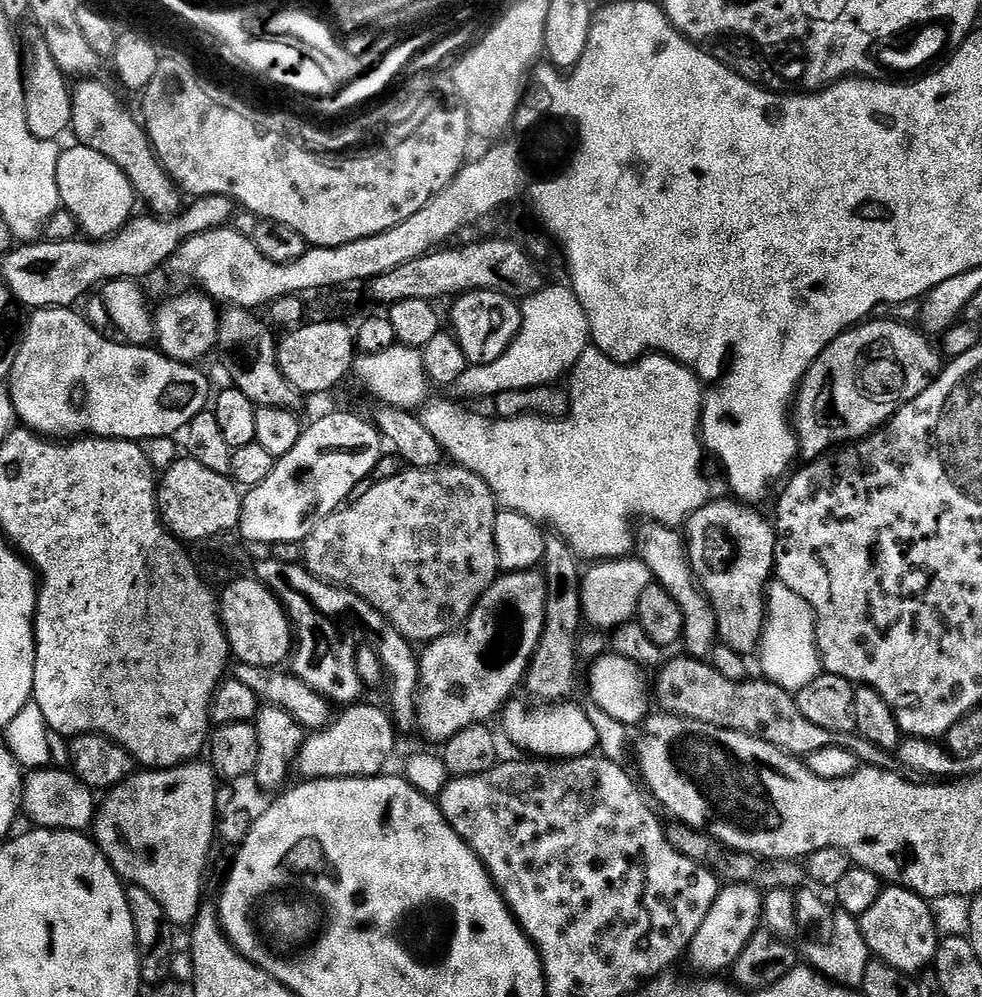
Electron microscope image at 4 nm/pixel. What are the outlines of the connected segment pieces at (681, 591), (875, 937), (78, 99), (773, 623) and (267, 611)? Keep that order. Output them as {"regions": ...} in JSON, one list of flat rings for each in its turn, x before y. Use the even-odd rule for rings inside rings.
{"regions":[[[644,522,635,529,635,555,649,567,653,581,660,584,678,602,678,610,682,610,684,635,682,648,687,655,697,658,708,658,718,643,716,631,716,612,710,606,708,596,696,583,692,572,692,563,688,560,686,540,677,529,653,522]],[[899,886,885,887,878,902,874,902,874,906,859,917,859,922,866,946,875,959,909,974,917,974,936,959,936,948,941,937,937,933,929,901,917,892]],[[84,78,77,84,80,85,72,88,71,135,76,135,75,139,81,145,98,150,116,163,125,172,135,195,148,203,149,213,159,217,176,215,182,208,182,193,152,151,148,133,144,131,141,121,137,117,135,120,128,113,127,106,116,97,115,90,110,85,103,84,100,78]],[[776,582,766,593,764,634,758,645,763,679,782,686,790,693,801,692,822,674,820,651,816,645,816,615,812,608,790,586]],[[239,578,223,585,218,596,220,623,224,625,231,655,242,664,280,668,294,648,292,623,288,621,288,614,280,605,280,599,269,588,255,578,246,579]]]}

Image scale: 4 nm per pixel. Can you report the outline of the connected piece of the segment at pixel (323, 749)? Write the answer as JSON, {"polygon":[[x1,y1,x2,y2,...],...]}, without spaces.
{"polygon":[[358,702,354,705,349,705,343,712,345,712,342,716,337,715,327,727,324,729,319,729,314,733,311,733,304,741,304,744,299,750,299,754,297,756,296,768,298,772,302,772,302,776,305,779,344,779,346,777,368,777,379,775,385,768,383,768,388,760,388,758,393,754,394,748,396,746,396,736,398,737,398,730,395,726,395,721,393,717,385,710,385,712,372,705,372,704,364,704,365,702]]}

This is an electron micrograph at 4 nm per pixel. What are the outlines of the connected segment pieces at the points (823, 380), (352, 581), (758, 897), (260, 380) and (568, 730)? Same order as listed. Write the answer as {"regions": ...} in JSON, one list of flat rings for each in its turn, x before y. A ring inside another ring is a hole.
{"regions":[[[891,318,869,319,855,328,849,328,810,365,794,397,794,431,798,452,805,461,817,460,819,456,831,453,837,446,847,446,855,441,871,436,884,427,892,415,903,404,918,398,940,377,942,371,942,352,931,344,929,337,919,327,911,323,900,323]],[[459,466,449,467,405,467,402,472,392,478,369,483,367,485,369,488,362,494,360,492,351,503,332,512,324,521,318,522,314,530,310,531,309,536,302,543,302,563,310,574,314,574,330,584,335,584,338,588,346,588,353,592,355,596,362,597,369,606,383,614,385,620,393,628,397,628,409,642,437,640,445,636,447,632,452,632,458,625,463,624,466,617,474,610,476,603,482,598,482,594,486,594,486,590,502,572,498,562,498,550,494,546,494,518,498,511,495,495,492,493,490,486,478,474]],[[751,882,724,884,714,906,710,906,710,914,706,914,702,926,698,926,698,934,694,934,688,947,686,961,696,971,693,973,704,978,716,978,727,973,734,962,738,962,738,954,746,950,746,942,761,931,763,918,764,897,757,885]],[[231,306,220,312,216,342,219,351,224,351,224,356,228,359,231,383,242,390,242,394,246,394,246,398,250,398,250,402,254,402,257,408,299,409,302,394,284,377,278,366,277,337,272,337,273,329,267,323,264,325,256,316,259,315,255,311]],[[520,698,513,699,504,705,502,717,504,716,504,732,508,740,516,748,521,748,521,753,532,758,543,758,546,760,569,760,579,756,587,756,595,753,598,748,598,724,592,720,580,708,575,708,572,702,557,702,551,706,536,706,536,709,527,708]]]}

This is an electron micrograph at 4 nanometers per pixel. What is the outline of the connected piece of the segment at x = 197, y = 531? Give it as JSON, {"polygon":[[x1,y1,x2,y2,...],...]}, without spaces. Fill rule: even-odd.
{"polygon":[[181,458,165,470,164,476,162,472,159,477,156,511,165,528,177,540,195,542,236,530,243,500,241,489,231,475,214,474,214,470,206,470,202,462]]}

